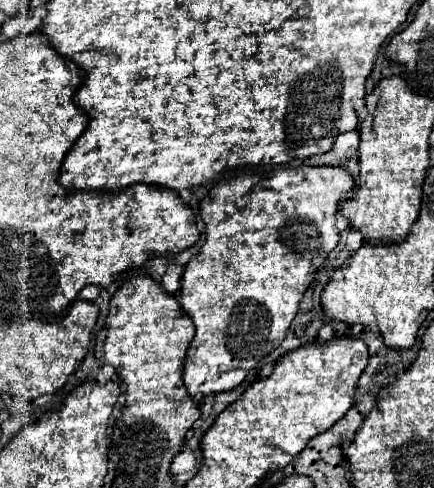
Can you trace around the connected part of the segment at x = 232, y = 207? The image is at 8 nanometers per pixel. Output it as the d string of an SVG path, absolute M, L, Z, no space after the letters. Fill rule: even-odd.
M280 167L280 169L272 171L268 177L262 177L262 179L256 179L256 173L244 173L240 177L222 179L200 201L200 215L202 215L202 221L206 225L206 243L200 247L198 255L194 255L190 259L190 263L186 265L182 281L180 281L180 289L174 293L176 301L180 303L184 313L194 321L194 327L196 327L196 335L190 343L190 349L188 349L188 355L186 355L186 365L184 365L184 385L186 385L192 399L232 391L234 387L238 387L246 379L250 369L254 369L270 351L274 351L282 343L282 339L288 333L288 327L290 327L292 319L298 313L298 305L300 305L306 289L310 287L310 283L314 279L314 273L322 267L328 253L340 241L340 235L338 235L338 229L336 229L336 213L338 213L340 203L350 199L352 193L354 193L354 181L352 181L350 173L340 169L340 167L286 167L286 169Z

